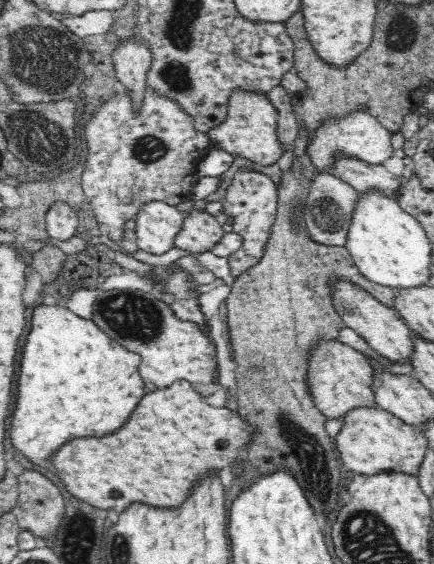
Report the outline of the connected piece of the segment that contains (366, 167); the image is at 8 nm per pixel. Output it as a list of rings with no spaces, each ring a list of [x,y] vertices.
[[[339,154],[334,159],[334,163],[335,164],[330,165],[330,174],[348,183],[361,194],[375,188],[375,190],[389,195],[389,193],[393,193],[393,191],[399,191],[400,187],[404,184],[401,180],[401,175],[399,176],[395,175],[395,173],[391,173],[391,171],[388,171],[382,164],[367,164],[365,161],[361,161],[355,157],[345,156],[345,154]]]

